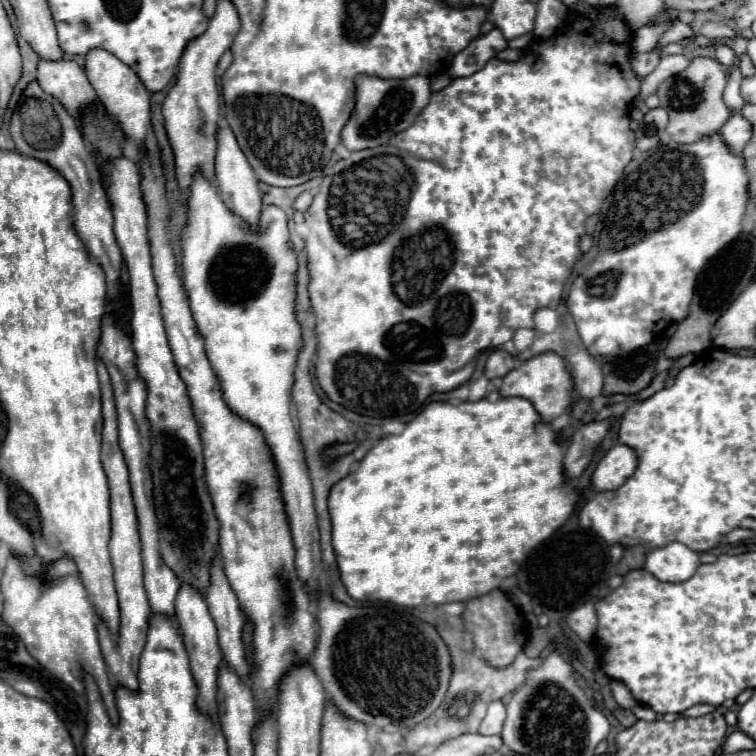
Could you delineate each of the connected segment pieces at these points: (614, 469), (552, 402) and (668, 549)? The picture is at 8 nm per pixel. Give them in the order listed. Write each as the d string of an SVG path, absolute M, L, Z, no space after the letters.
M627 444L613 446L597 464L593 474L593 486L597 492L601 490L615 490L619 488L637 468L639 456Z
M543 352L543 354L537 354L529 360L525 360L521 366L511 370L503 378L501 396L527 398L535 406L535 410L541 414L541 418L545 422L551 422L569 410L569 406L573 404L573 390L575 390L575 384L573 384L573 376L567 368L567 362L563 362L563 358L555 352Z
M671 542L663 548L647 552L645 570L661 582L685 582L699 566L699 554L681 542Z

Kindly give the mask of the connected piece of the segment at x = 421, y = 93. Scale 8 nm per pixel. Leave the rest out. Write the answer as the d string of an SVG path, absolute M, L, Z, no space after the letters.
M357 76L357 102L351 114L351 120L345 124L341 132L341 142L349 150L363 150L387 144L389 138L415 120L415 114L427 106L431 96L429 78L413 76L405 80L383 80L373 76Z

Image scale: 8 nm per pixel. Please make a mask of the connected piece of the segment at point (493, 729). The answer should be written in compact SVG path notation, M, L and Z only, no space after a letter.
M503 700L491 702L489 708L487 708L487 714L485 714L483 722L481 722L479 732L481 734L501 734L505 718L507 718L507 706L505 706L505 702Z

